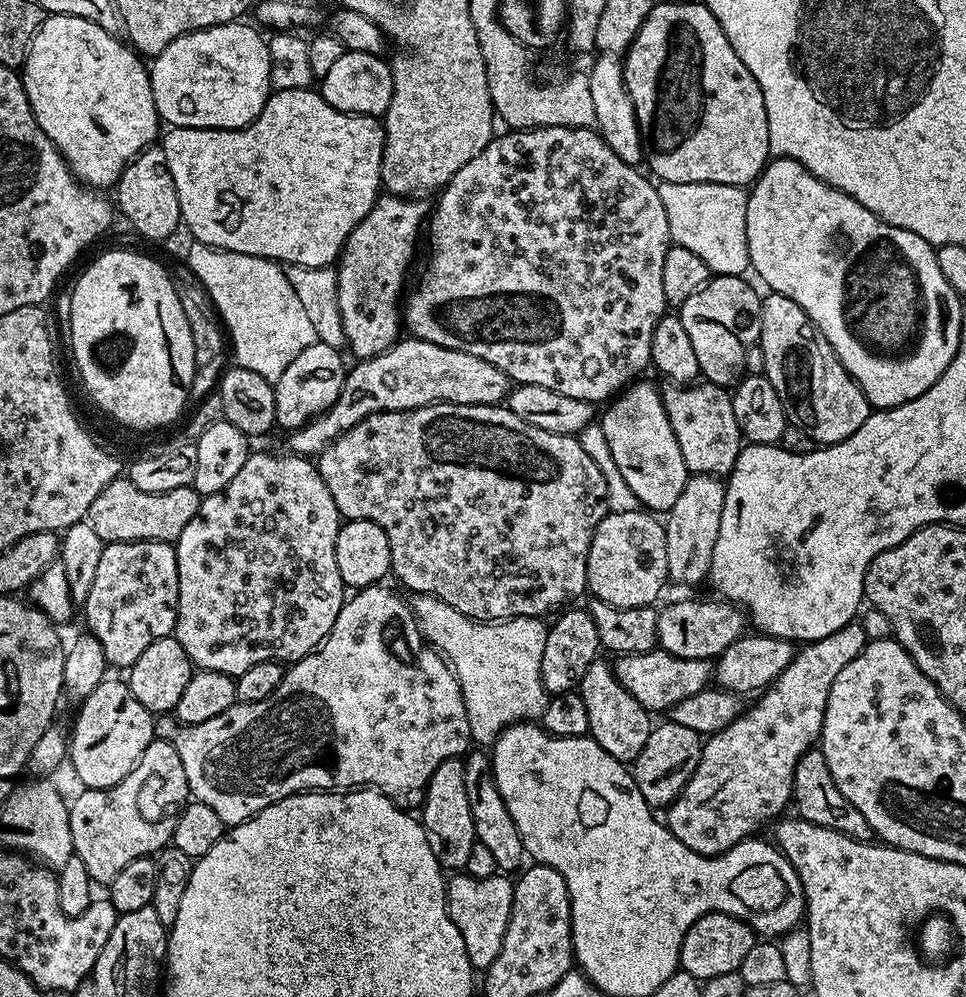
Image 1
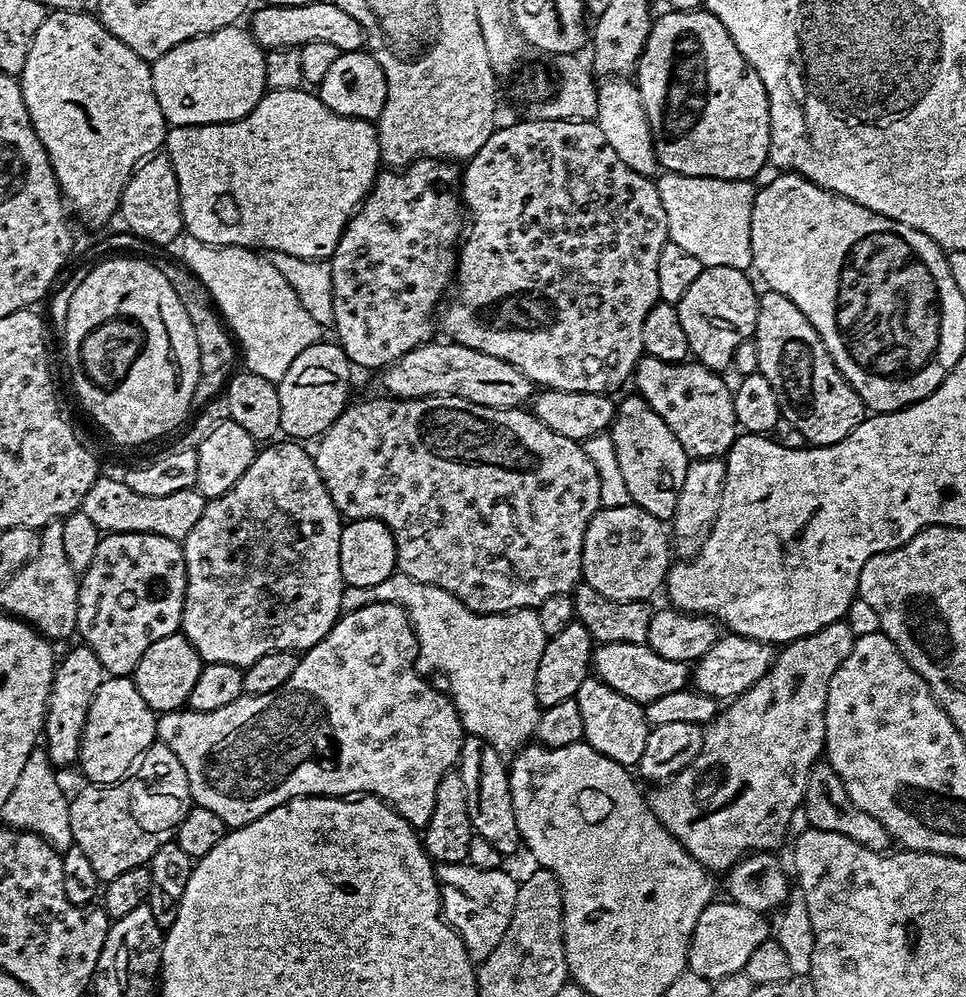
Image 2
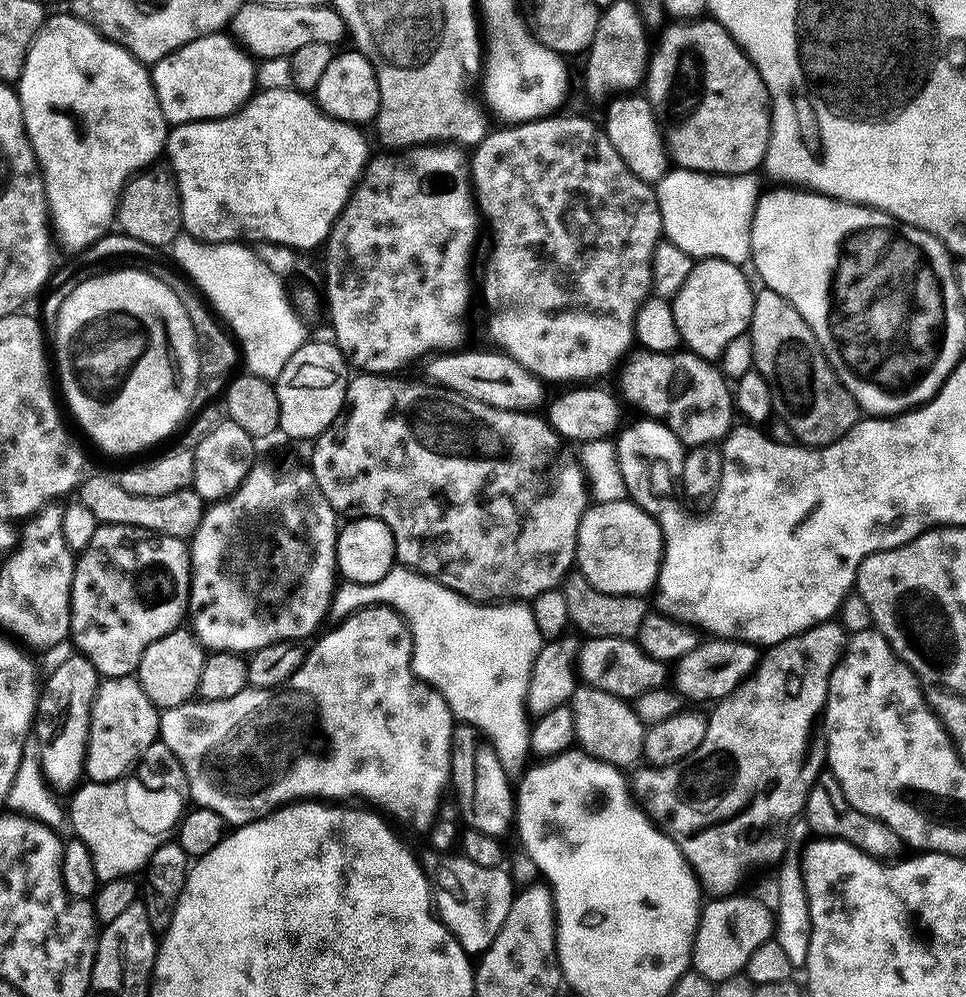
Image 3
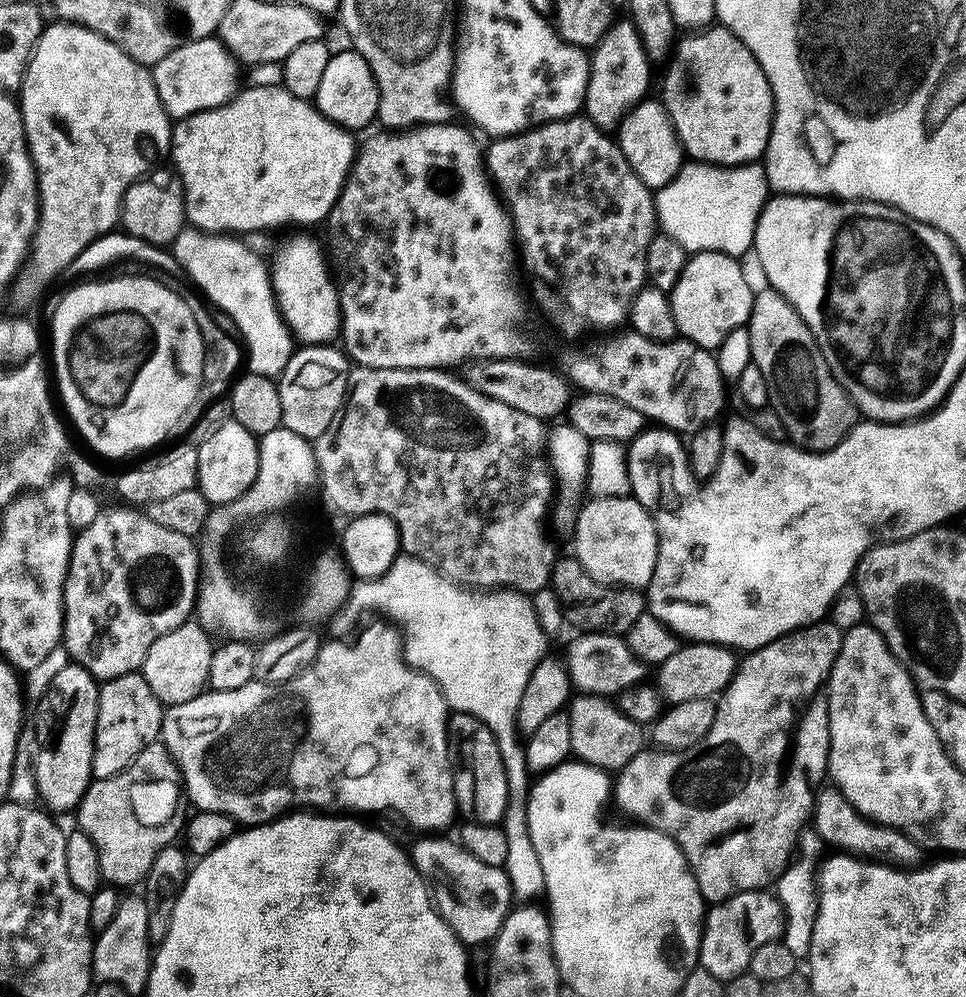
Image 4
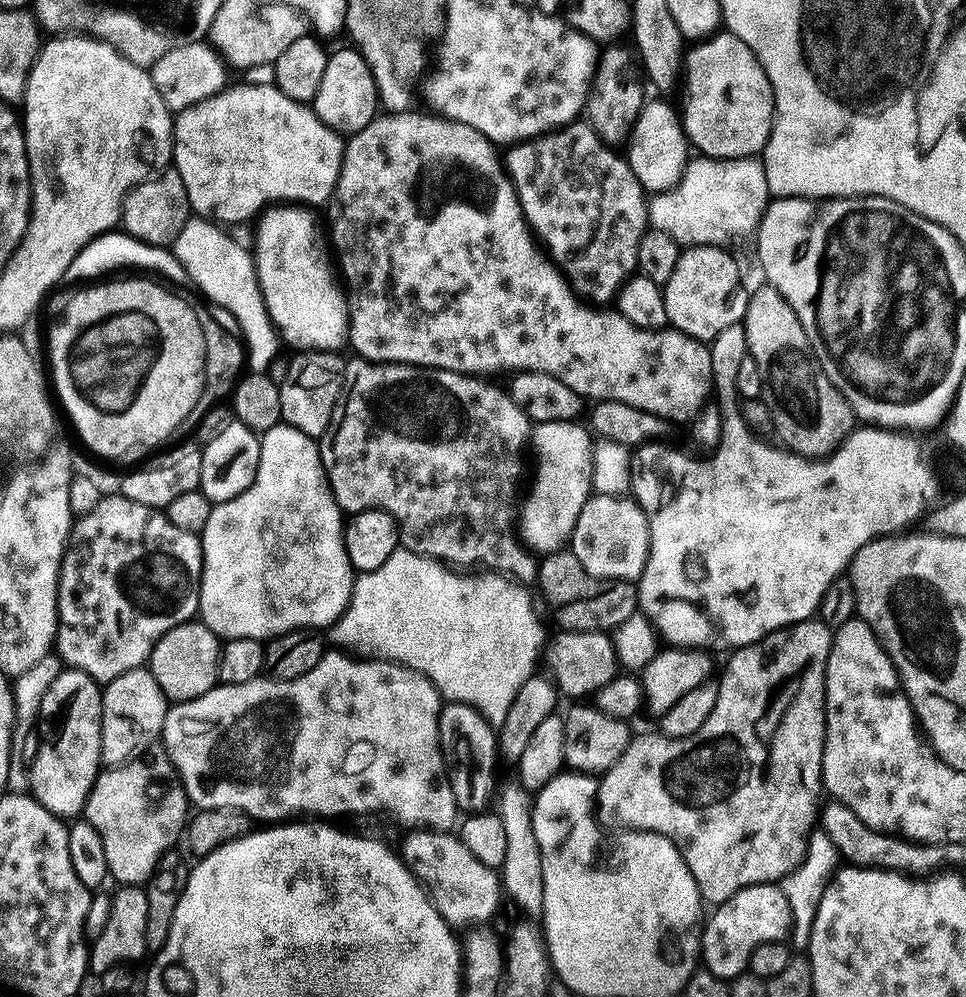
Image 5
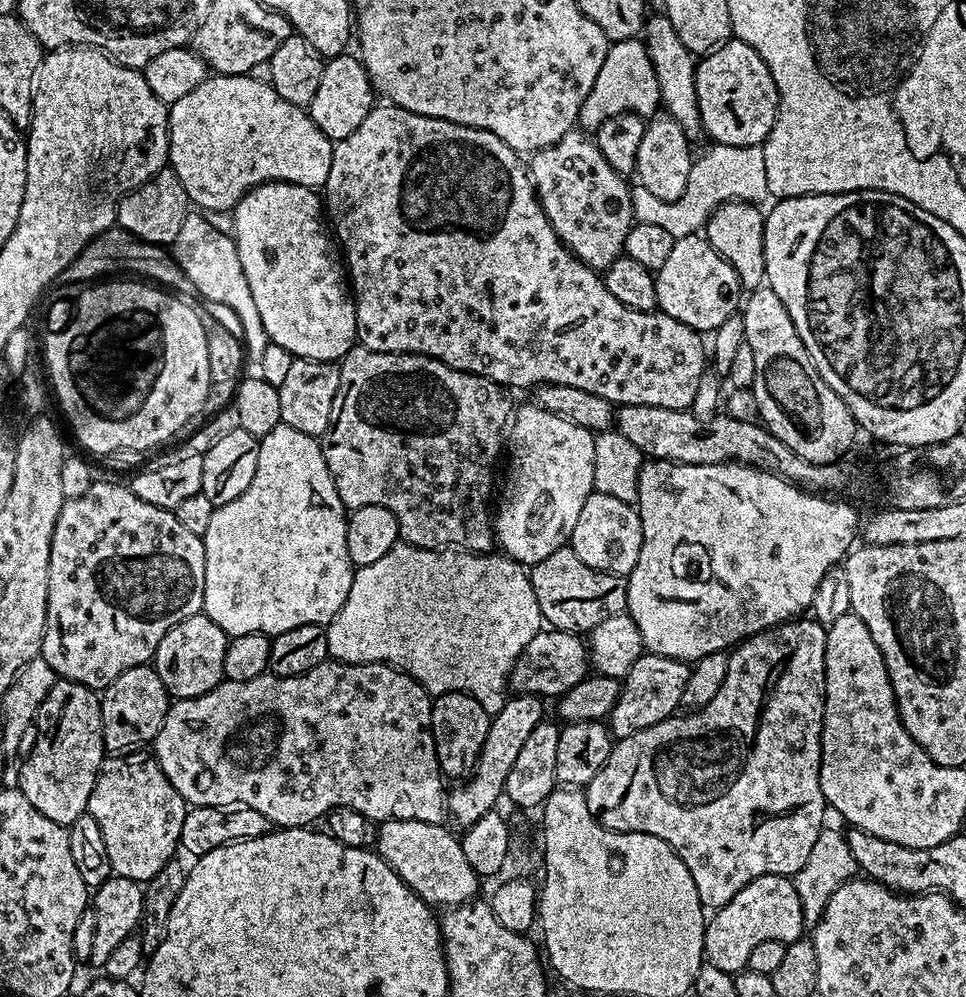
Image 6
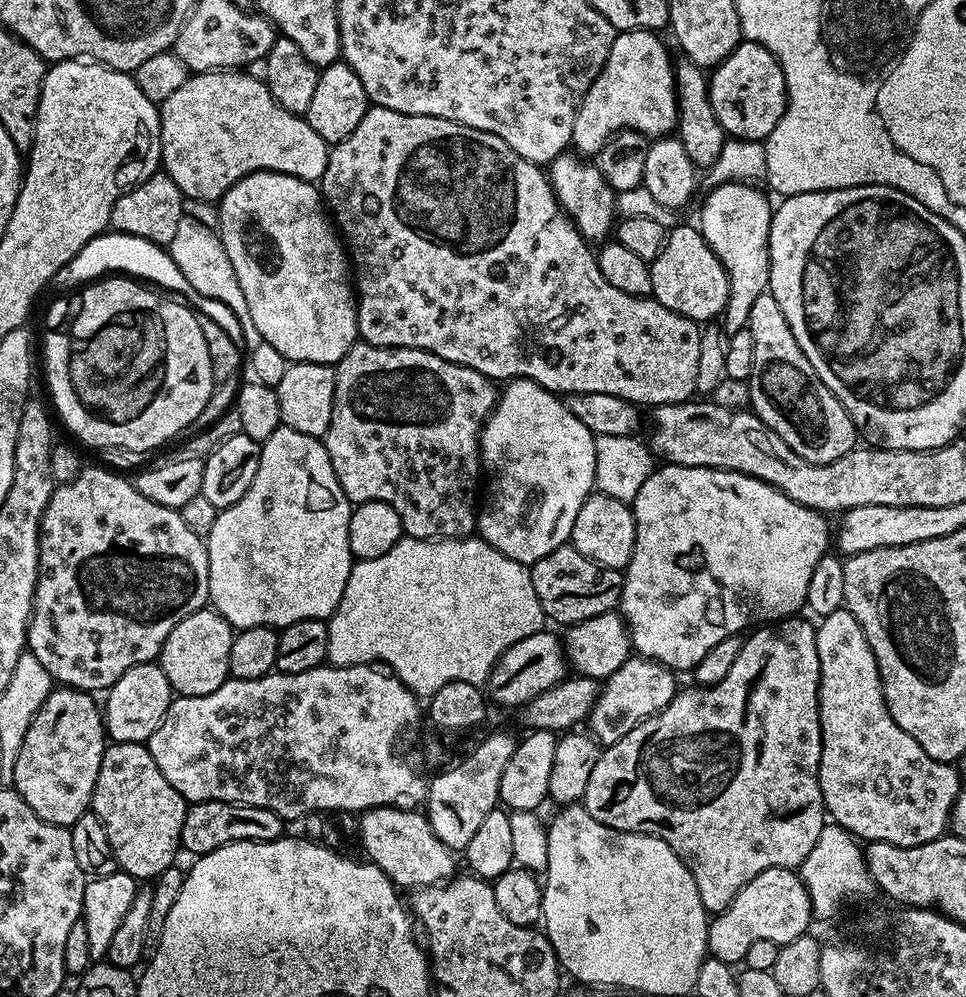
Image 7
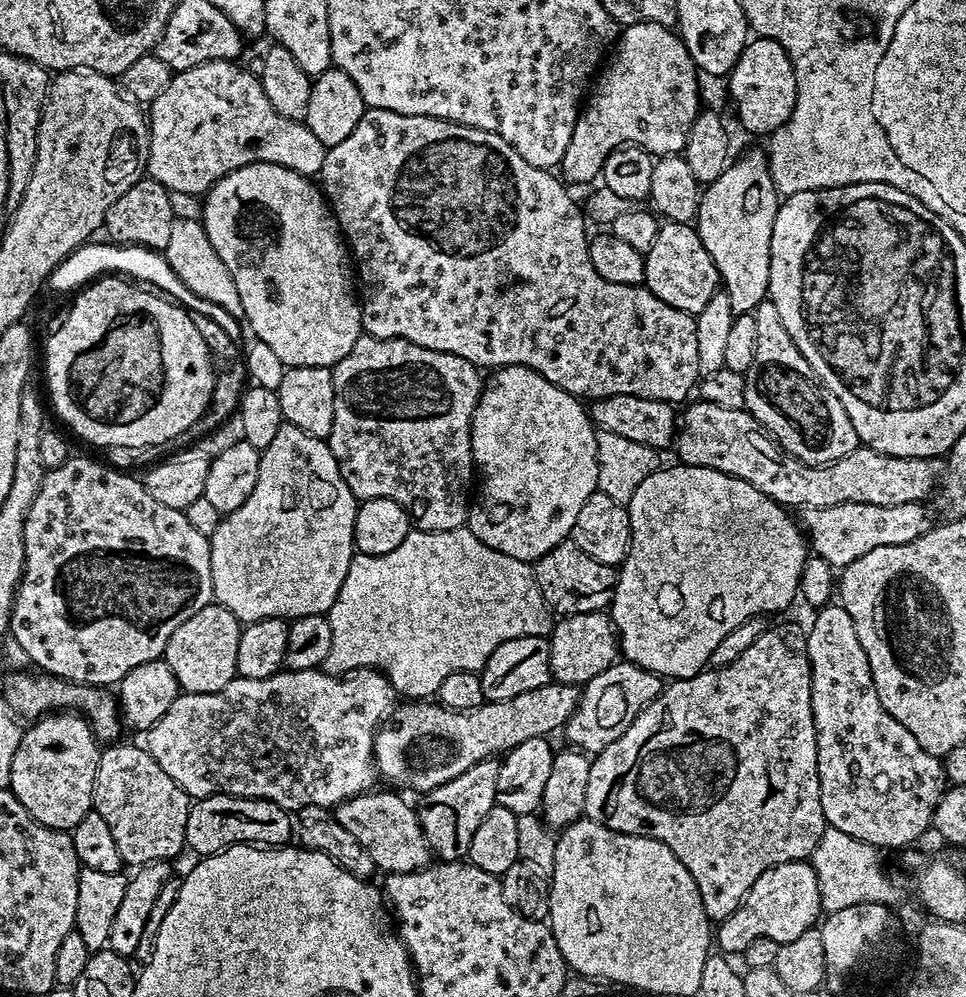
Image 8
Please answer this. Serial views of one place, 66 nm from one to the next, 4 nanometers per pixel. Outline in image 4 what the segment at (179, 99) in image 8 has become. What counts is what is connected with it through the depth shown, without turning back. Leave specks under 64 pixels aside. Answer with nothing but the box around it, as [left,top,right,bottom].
[170,86,354,234]

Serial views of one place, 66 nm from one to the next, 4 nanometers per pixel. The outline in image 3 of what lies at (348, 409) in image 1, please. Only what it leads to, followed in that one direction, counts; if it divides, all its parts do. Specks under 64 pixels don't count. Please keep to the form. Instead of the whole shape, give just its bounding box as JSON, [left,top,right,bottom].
[428,350,545,412]

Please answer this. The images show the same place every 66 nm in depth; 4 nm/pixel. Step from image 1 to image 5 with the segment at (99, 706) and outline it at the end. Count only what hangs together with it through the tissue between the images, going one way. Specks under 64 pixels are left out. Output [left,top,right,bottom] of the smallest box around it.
[100,666,170,766]

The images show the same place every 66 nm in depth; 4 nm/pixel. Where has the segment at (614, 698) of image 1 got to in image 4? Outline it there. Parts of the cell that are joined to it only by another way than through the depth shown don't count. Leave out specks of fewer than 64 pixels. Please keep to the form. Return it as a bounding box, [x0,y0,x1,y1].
[566,695,641,774]

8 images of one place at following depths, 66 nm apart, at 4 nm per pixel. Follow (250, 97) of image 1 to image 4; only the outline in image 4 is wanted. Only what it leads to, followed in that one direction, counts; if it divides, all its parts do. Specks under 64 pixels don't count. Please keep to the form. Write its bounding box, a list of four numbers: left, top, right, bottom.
[151,38,238,118]

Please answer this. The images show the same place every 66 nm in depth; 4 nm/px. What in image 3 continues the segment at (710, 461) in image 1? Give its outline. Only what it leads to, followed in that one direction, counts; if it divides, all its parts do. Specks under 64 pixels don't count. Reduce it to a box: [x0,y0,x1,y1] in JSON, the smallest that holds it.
[619,347,734,446]

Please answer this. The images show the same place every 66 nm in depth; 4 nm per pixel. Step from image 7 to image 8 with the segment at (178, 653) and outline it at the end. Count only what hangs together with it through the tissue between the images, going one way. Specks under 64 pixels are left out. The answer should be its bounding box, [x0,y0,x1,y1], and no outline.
[162,602,241,694]

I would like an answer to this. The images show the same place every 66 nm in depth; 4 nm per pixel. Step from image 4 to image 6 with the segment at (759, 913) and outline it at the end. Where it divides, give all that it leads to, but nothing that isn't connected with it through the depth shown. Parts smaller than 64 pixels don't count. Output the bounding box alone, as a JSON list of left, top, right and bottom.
[704,874,806,974]

